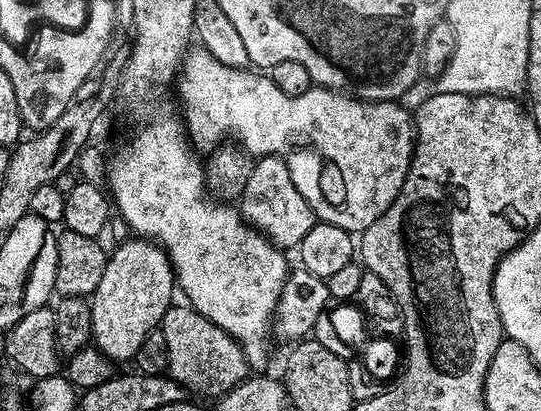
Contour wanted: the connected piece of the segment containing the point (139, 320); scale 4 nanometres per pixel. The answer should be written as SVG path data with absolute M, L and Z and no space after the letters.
M145 239L130 240L134 241L124 242L107 256L100 287L89 298L93 344L115 363L133 362L140 343L161 326L162 317L176 297L174 270L162 246Z

